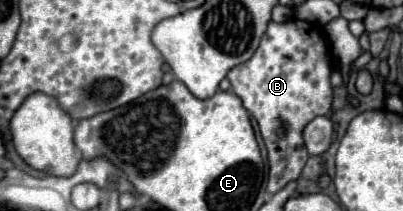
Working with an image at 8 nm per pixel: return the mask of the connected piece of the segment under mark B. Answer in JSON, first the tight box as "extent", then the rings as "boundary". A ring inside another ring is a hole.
{"extent":[228,19,332,193],"boundary":[[[288,19],[282,23],[270,21],[254,57],[228,73],[232,93],[242,99],[244,109],[258,121],[268,151],[270,193],[276,193],[286,183],[298,179],[306,165],[308,151],[304,147],[302,131],[314,117],[328,115],[332,109],[330,73],[332,53],[322,35],[322,27],[302,19]]]}

